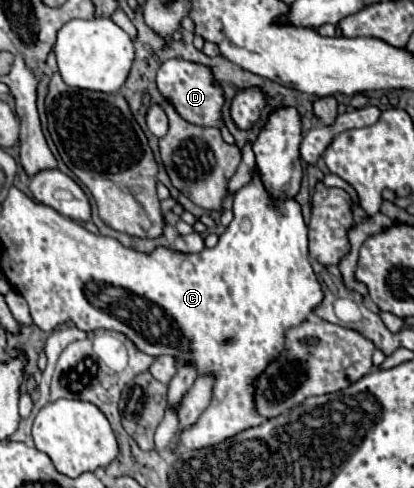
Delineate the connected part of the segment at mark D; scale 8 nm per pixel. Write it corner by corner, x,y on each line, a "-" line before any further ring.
180,58
168,60
168,62
164,62
164,64
160,66
156,84
158,84
158,90
164,94
164,98
174,104
174,108
178,110
178,114
180,114
184,120
188,120
188,122
192,122
192,124
198,124
198,126
218,126
218,128
222,130
224,140
226,140
228,144
234,144
232,134
228,134
228,130
226,130
226,128
222,126
222,122
220,122
220,110
222,110
222,104
224,104
222,90
214,84
212,72
210,72
206,66
192,64
192,62
180,60

